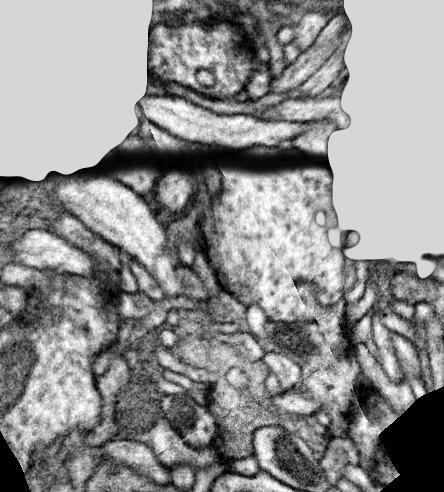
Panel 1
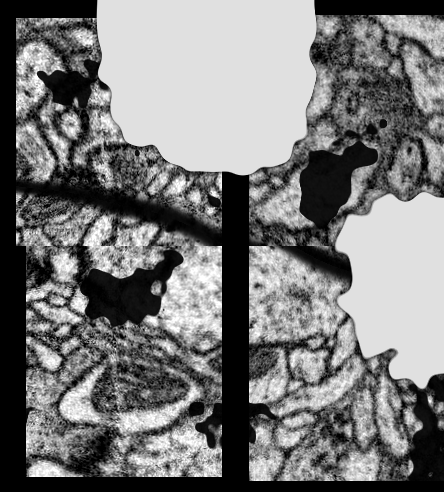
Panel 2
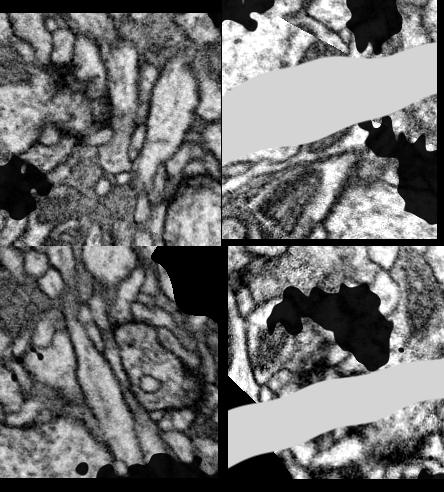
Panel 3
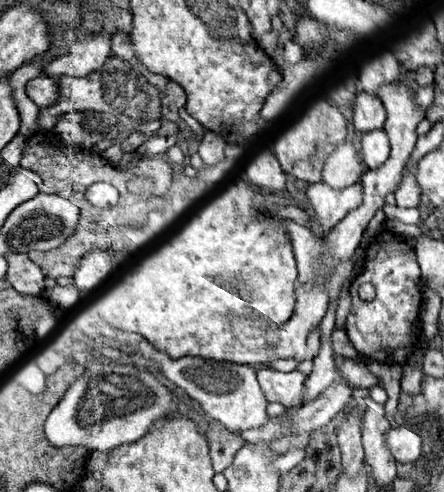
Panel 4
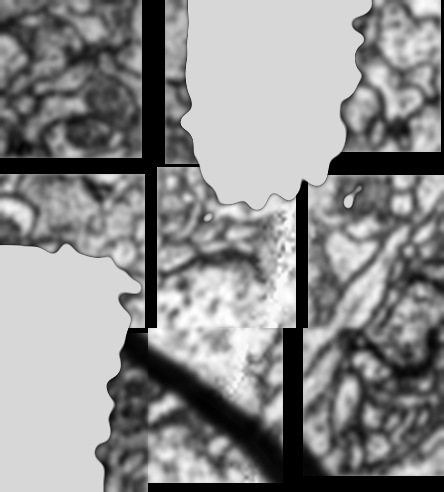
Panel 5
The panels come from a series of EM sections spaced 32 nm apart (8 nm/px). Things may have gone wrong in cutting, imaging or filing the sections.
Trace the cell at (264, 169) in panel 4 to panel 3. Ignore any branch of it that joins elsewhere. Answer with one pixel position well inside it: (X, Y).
(0, 380)

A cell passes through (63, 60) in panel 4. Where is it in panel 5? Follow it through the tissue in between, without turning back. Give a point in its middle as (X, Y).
(75, 77)

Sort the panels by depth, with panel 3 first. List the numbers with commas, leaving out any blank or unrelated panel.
3, 5, 1, 2, 4

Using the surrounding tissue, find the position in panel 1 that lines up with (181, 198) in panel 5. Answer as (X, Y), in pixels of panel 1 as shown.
(177, 322)

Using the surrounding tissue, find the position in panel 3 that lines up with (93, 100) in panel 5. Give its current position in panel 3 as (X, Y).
(45, 218)

